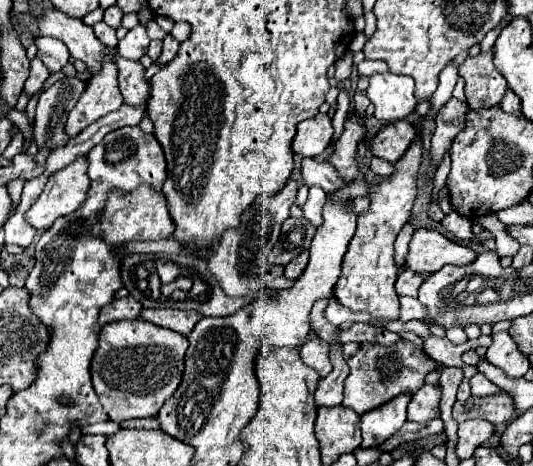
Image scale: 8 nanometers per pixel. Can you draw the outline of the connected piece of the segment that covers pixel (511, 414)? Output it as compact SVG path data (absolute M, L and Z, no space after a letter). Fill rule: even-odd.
M495 394L487 398L469 398L465 402L455 402L453 406L453 420L457 424L469 418L483 418L493 424L503 424L517 418L517 408L513 400L505 394Z

